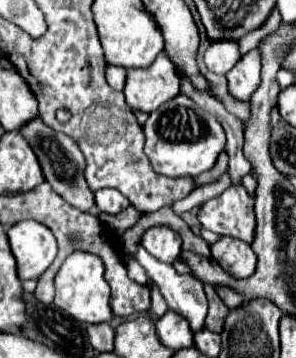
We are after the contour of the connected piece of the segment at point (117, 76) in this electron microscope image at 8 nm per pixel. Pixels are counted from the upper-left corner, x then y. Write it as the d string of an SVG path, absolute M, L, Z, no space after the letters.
M109 65L107 67L107 71L105 71L105 75L107 75L107 83L115 89L115 91L121 91L123 87L125 87L125 69L119 69L119 67L113 67L113 65Z

